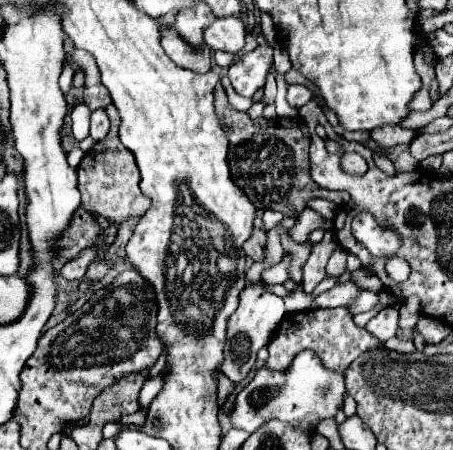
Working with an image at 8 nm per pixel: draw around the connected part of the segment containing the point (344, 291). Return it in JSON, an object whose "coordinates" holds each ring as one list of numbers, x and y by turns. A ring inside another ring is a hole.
{"coordinates":[[348,281,348,283,342,283,342,285,338,283,330,291,318,295,310,309,330,309,330,307,348,305,352,299,356,299,360,295,360,291,362,289,358,289,354,281]]}

